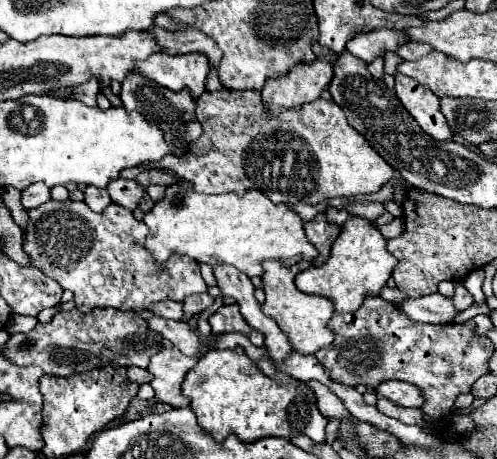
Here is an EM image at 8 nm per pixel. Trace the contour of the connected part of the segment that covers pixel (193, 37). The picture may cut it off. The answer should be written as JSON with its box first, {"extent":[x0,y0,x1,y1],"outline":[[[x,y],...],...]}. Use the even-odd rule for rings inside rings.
{"extent":[148,26,222,66],"outline":[[[152,26],[152,28],[148,28],[148,32],[154,36],[156,44],[168,54],[202,52],[210,58],[210,62],[214,66],[218,66],[218,62],[222,58],[222,50],[214,44],[214,40],[196,28],[184,28],[180,32],[170,32],[170,30]]]}

